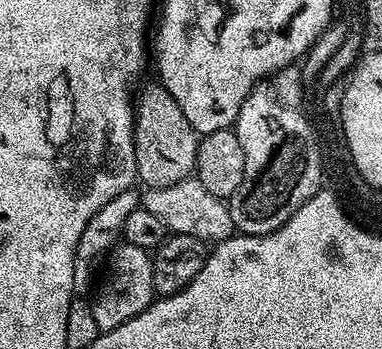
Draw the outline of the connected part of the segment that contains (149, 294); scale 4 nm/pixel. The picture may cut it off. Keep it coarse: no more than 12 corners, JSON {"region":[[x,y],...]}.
{"region":[[118,242],[90,304],[116,332],[156,299],[154,258]]}

